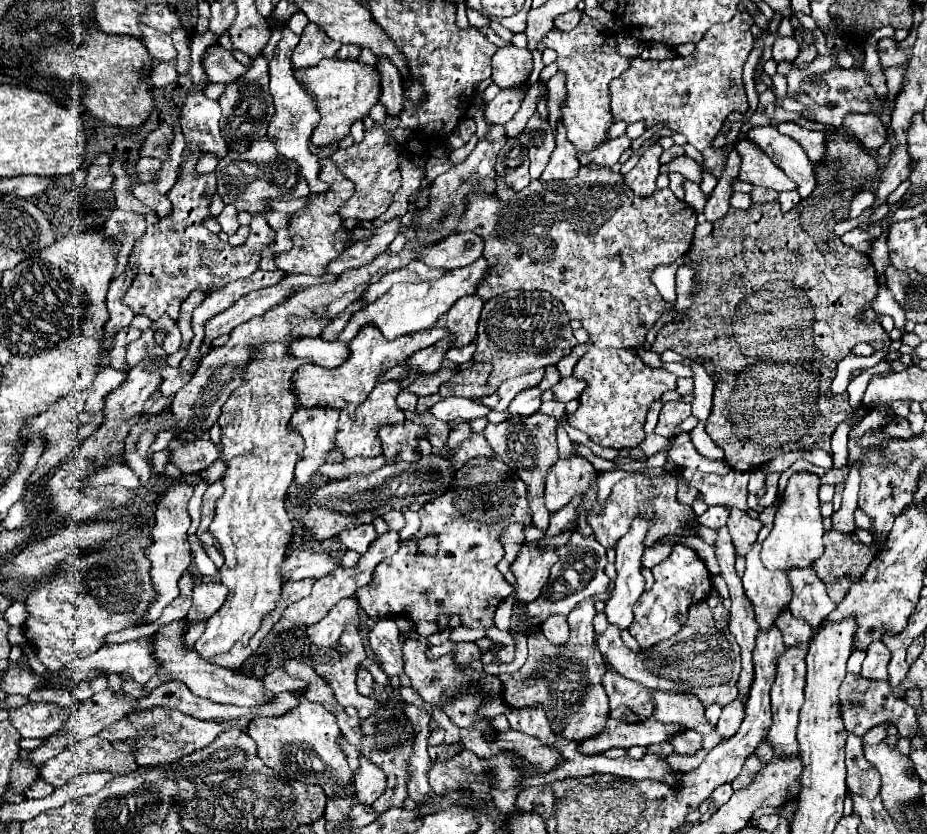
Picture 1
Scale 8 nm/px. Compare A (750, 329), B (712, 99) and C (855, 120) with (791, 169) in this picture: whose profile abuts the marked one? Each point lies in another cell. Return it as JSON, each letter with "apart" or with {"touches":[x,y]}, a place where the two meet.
{"A":{"touches":[815,182]},"B":"apart","C":"apart"}

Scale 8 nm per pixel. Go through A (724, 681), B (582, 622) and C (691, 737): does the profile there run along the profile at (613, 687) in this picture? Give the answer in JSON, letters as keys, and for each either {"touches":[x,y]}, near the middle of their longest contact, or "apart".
{"A":{"touches":[630,679]},"B":{"touches":[605,691]},"C":"apart"}

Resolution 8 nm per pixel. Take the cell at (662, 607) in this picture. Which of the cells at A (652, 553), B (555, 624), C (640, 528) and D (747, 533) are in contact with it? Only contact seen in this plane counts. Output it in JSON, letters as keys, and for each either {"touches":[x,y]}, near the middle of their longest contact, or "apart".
{"A":{"touches":[663,559]},"B":"apart","C":{"touches":[633,607]},"D":"apart"}

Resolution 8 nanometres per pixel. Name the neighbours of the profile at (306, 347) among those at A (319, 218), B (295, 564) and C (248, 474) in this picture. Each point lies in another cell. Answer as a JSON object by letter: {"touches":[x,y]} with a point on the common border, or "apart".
{"A":"apart","B":"apart","C":{"touches":[290,357]}}

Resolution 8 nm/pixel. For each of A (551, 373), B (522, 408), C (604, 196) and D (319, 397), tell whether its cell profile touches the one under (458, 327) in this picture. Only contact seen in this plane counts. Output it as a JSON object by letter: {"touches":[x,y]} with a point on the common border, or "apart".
{"A":"apart","B":"apart","C":{"touches":[479,297]},"D":{"touches":[443,328]}}

